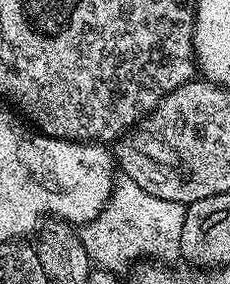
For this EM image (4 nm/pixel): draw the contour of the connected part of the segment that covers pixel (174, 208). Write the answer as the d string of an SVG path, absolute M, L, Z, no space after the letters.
M118 173L105 210L95 221L82 225L79 233L90 263L98 267L117 268L113 266L125 266L136 258L169 264L173 257L176 259L181 253L184 219L185 206L182 203L159 200L159 196L143 192L135 180Z

